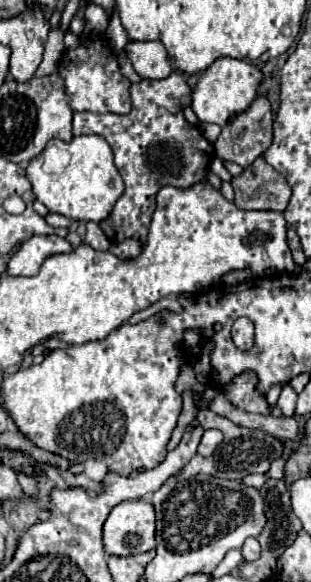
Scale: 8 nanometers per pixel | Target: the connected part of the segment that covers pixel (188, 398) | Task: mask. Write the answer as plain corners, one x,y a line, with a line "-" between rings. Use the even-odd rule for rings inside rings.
186,390
182,394
182,412
180,412
180,418
176,422
176,428
172,432
172,438
168,442
168,450
174,450
178,446
178,442
182,438
186,426
194,420
194,416
196,416
196,410
194,410
194,392
192,390

